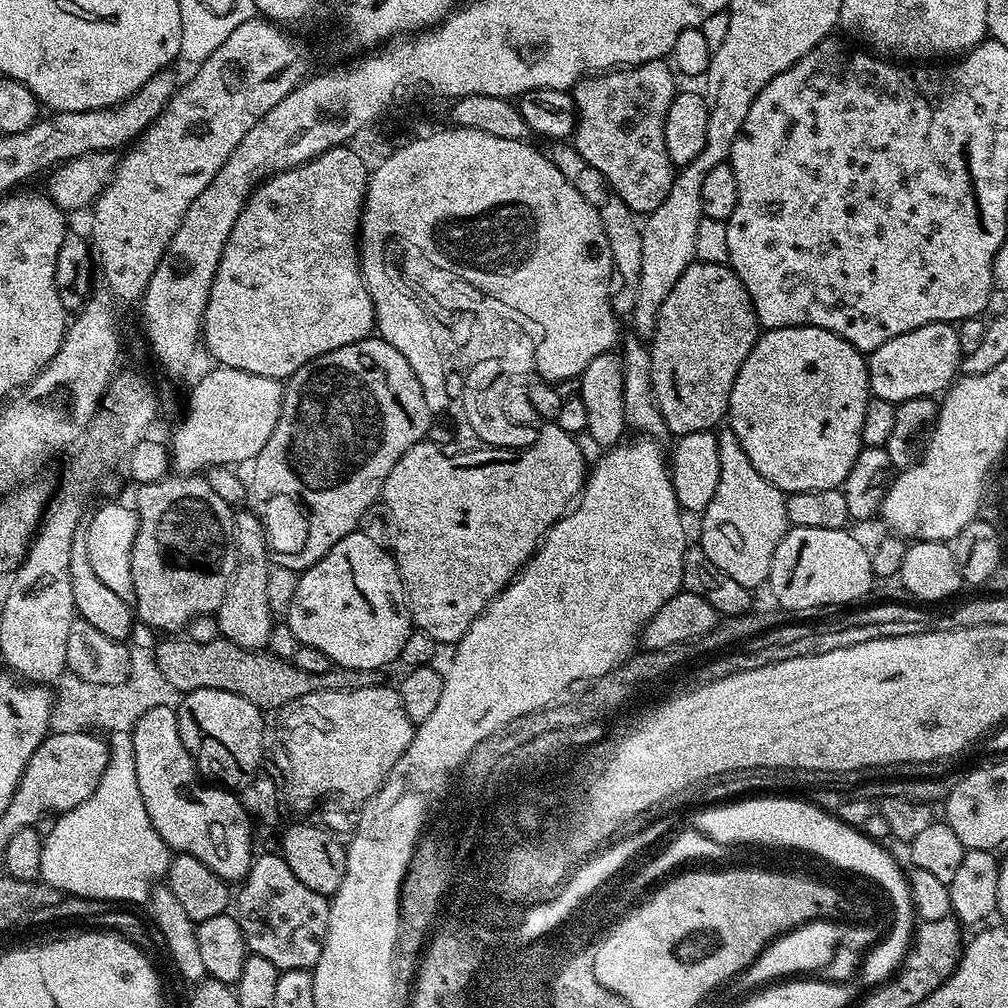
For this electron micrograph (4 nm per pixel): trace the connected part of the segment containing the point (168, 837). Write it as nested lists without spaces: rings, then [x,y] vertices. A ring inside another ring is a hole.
[[[154,706],[154,710],[146,710],[146,714],[142,714],[142,718],[138,718],[131,735],[134,763],[137,766],[138,789],[142,792],[146,813],[149,815],[154,829],[165,840],[173,853],[185,852],[198,858],[198,862],[206,862],[206,866],[210,866],[210,870],[214,870],[214,874],[218,874],[224,880],[243,881],[254,859],[254,851],[252,852],[253,817],[250,815],[245,801],[243,804],[236,797],[239,795],[235,791],[219,786],[209,786],[197,772],[196,763],[192,760],[191,754],[186,750],[186,746],[178,734],[176,708]]]

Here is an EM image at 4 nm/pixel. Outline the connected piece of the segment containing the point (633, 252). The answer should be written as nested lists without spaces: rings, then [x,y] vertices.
[[[557,141],[553,143],[548,150],[548,155],[558,170],[562,171],[566,180],[570,182],[586,202],[599,210],[599,217],[602,218],[603,230],[606,232],[606,238],[610,245],[613,271],[621,282],[628,288],[628,294],[615,293],[612,298],[612,310],[617,317],[624,318],[631,315],[633,306],[636,305],[635,291],[638,278],[641,276],[642,268],[642,238],[641,227],[638,218],[625,204],[620,196],[612,192],[611,188],[605,182],[605,176],[600,170],[595,170],[580,154],[578,154],[575,145],[567,141]]]

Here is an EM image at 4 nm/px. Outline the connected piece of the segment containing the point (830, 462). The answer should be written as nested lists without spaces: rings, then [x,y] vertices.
[[[798,326],[797,328],[770,328],[761,331],[759,338],[754,342],[746,362],[738,370],[738,378],[734,378],[734,386],[730,390],[730,402],[726,424],[738,438],[742,450],[746,450],[746,458],[770,482],[775,488],[787,494],[789,492],[805,492],[806,490],[830,490],[840,488],[844,480],[850,474],[850,466],[854,466],[854,458],[858,458],[861,450],[860,439],[862,438],[862,418],[866,418],[866,402],[870,398],[868,387],[868,362],[865,353],[859,352],[850,342],[846,342],[838,334],[821,328],[810,326]]]

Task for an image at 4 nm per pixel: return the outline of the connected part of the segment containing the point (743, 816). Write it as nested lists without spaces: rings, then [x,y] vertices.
[[[740,798],[736,802],[740,808],[732,808],[728,802],[716,804],[720,812],[712,808],[712,836],[719,837],[719,840],[749,840],[750,843],[753,840],[775,841],[786,845],[790,850],[801,848],[804,852],[813,852],[814,855],[837,864],[838,869],[844,872],[852,868],[869,873],[891,889],[894,902],[890,908],[891,911],[896,911],[896,932],[890,933],[885,938],[884,944],[877,943],[863,957],[858,968],[858,980],[861,985],[864,983],[868,984],[867,986],[879,986],[885,980],[893,979],[900,965],[904,963],[910,947],[910,937],[914,932],[914,923],[912,924],[914,909],[912,899],[908,896],[908,882],[906,876],[896,876],[900,864],[892,859],[884,846],[871,840],[863,831],[854,829],[849,824],[843,824],[833,813],[831,816],[830,813],[823,812],[822,809],[815,808],[804,800],[758,798],[755,804],[745,804]]]

